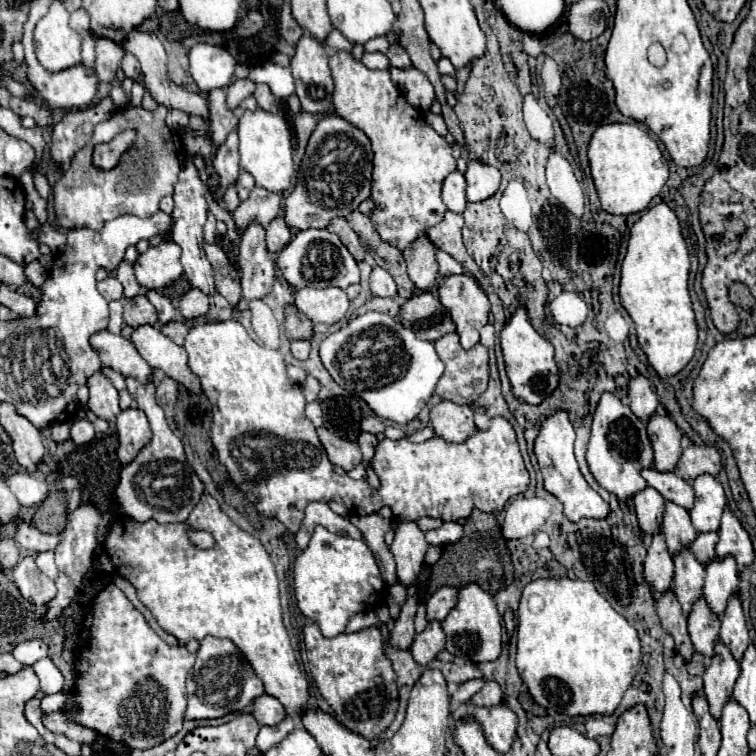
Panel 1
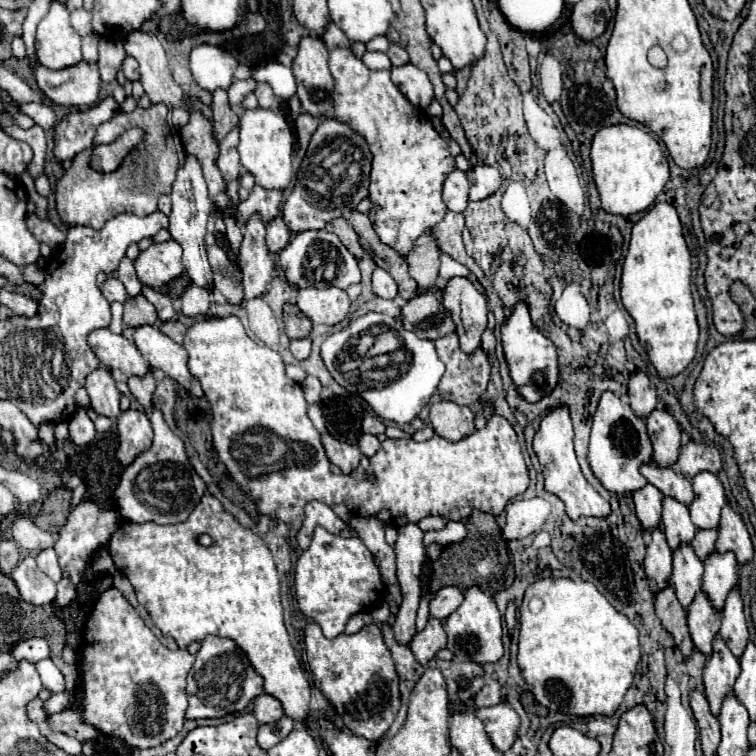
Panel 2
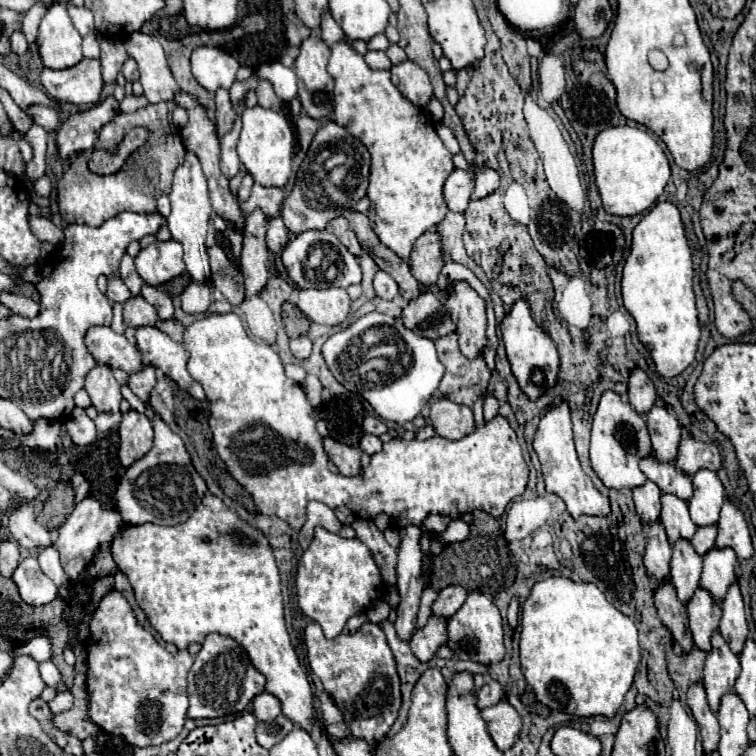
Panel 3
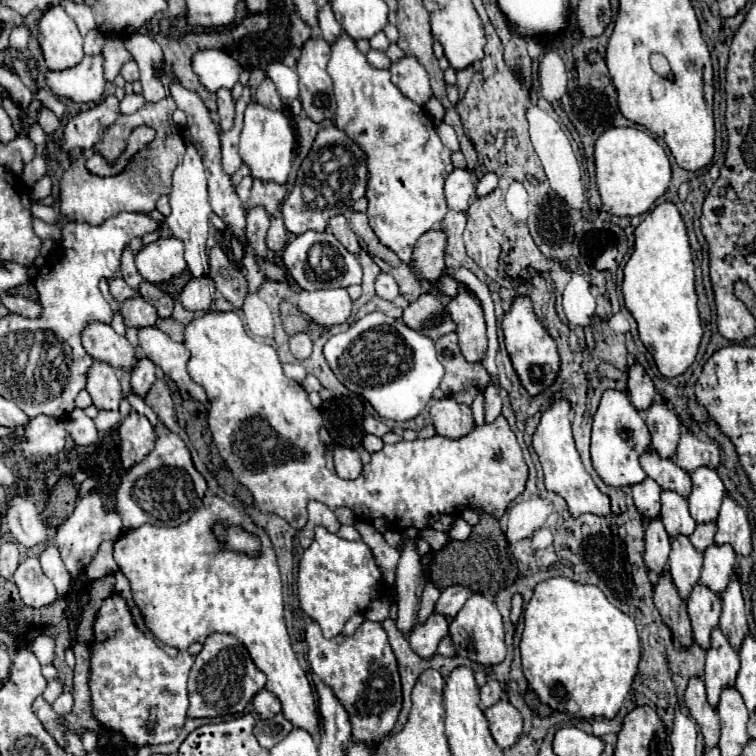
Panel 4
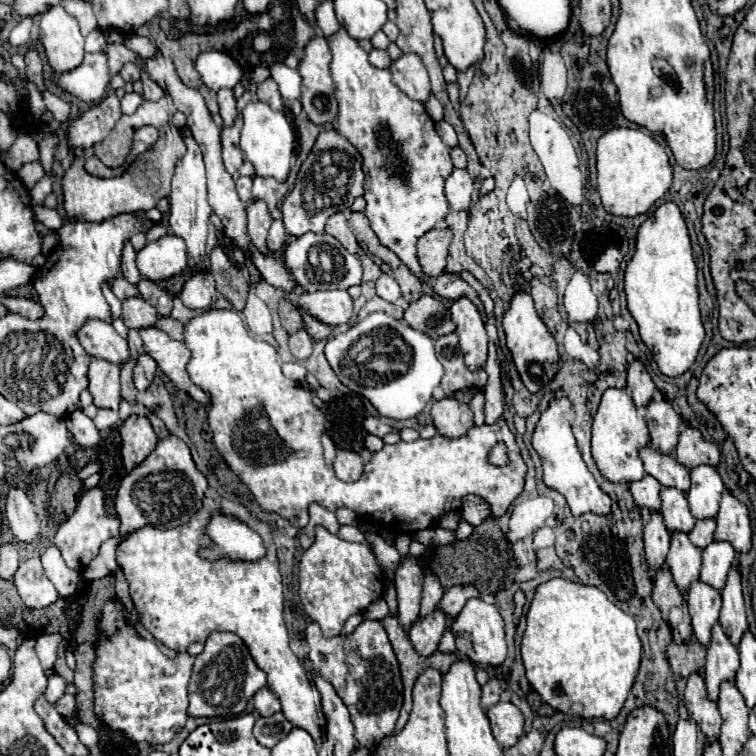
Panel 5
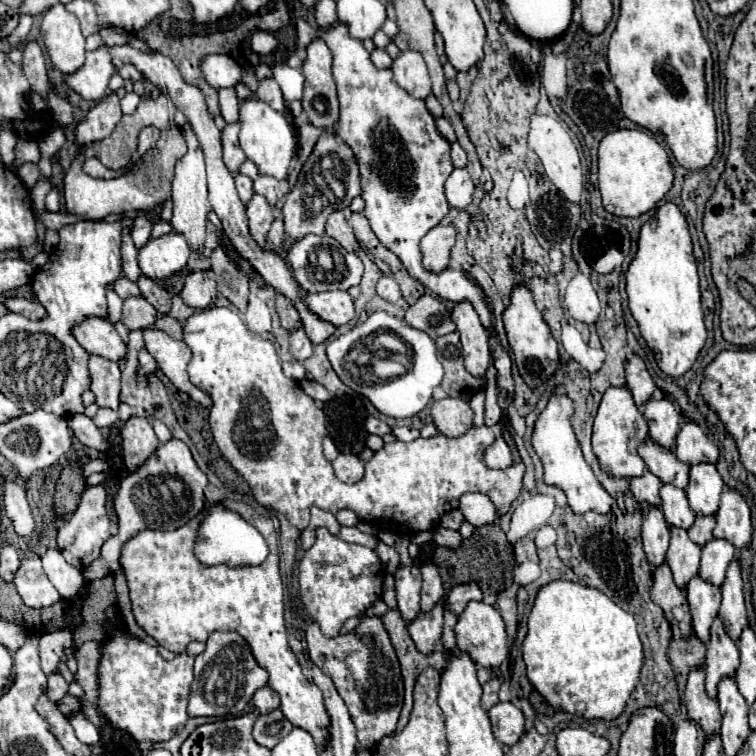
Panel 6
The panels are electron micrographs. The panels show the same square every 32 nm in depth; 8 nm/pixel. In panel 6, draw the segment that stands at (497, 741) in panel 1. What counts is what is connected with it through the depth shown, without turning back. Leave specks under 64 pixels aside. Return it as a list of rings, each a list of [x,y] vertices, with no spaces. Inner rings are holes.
[[[498,702],[488,710],[494,738],[504,744],[512,746],[524,734],[524,714],[512,702]]]

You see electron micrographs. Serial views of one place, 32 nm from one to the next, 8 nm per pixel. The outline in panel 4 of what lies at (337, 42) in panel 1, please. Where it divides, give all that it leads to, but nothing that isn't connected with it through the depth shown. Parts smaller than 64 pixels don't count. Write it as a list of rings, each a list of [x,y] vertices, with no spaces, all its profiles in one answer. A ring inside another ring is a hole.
[[[326,4],[322,10],[320,10],[320,24],[318,24],[318,28],[320,28],[320,34],[322,34],[322,38],[328,42],[328,44],[332,44],[334,40],[338,40],[340,36],[342,36],[342,28],[340,28],[340,24],[336,22],[336,18],[332,16],[332,8],[330,8],[330,4]]]

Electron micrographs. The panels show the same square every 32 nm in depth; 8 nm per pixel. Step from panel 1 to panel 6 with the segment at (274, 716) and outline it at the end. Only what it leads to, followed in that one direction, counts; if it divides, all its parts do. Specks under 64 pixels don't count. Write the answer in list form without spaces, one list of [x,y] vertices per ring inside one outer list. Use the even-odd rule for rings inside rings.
[[[270,686],[260,688],[260,690],[252,696],[252,702],[254,702],[258,714],[270,714],[272,710],[278,710],[278,708],[280,708],[280,698],[276,696],[276,692],[274,692]]]

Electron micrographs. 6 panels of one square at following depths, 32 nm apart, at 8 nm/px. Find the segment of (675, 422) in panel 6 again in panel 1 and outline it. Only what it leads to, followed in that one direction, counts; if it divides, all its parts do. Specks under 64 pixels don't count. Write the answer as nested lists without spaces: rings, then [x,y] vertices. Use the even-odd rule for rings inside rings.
[[[654,414],[648,420],[648,436],[654,448],[654,468],[660,472],[672,472],[682,456],[682,434],[678,426],[668,414]]]

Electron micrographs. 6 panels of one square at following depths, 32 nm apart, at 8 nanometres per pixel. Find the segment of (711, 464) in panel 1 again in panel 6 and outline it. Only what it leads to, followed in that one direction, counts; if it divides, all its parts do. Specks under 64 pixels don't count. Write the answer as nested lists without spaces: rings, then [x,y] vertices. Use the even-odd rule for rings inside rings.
[[[684,422],[678,438],[676,438],[676,448],[674,454],[680,462],[694,466],[700,462],[710,462],[716,464],[718,462],[718,446],[714,442],[710,442],[706,438],[706,434],[702,432],[702,428],[694,422]]]

